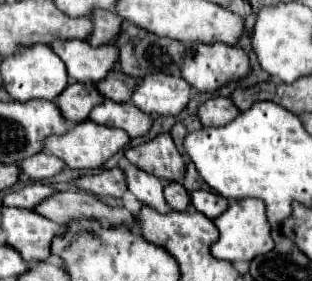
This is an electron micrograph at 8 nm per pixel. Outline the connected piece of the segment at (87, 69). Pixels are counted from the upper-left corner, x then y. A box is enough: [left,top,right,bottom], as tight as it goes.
[54,41,116,83]

